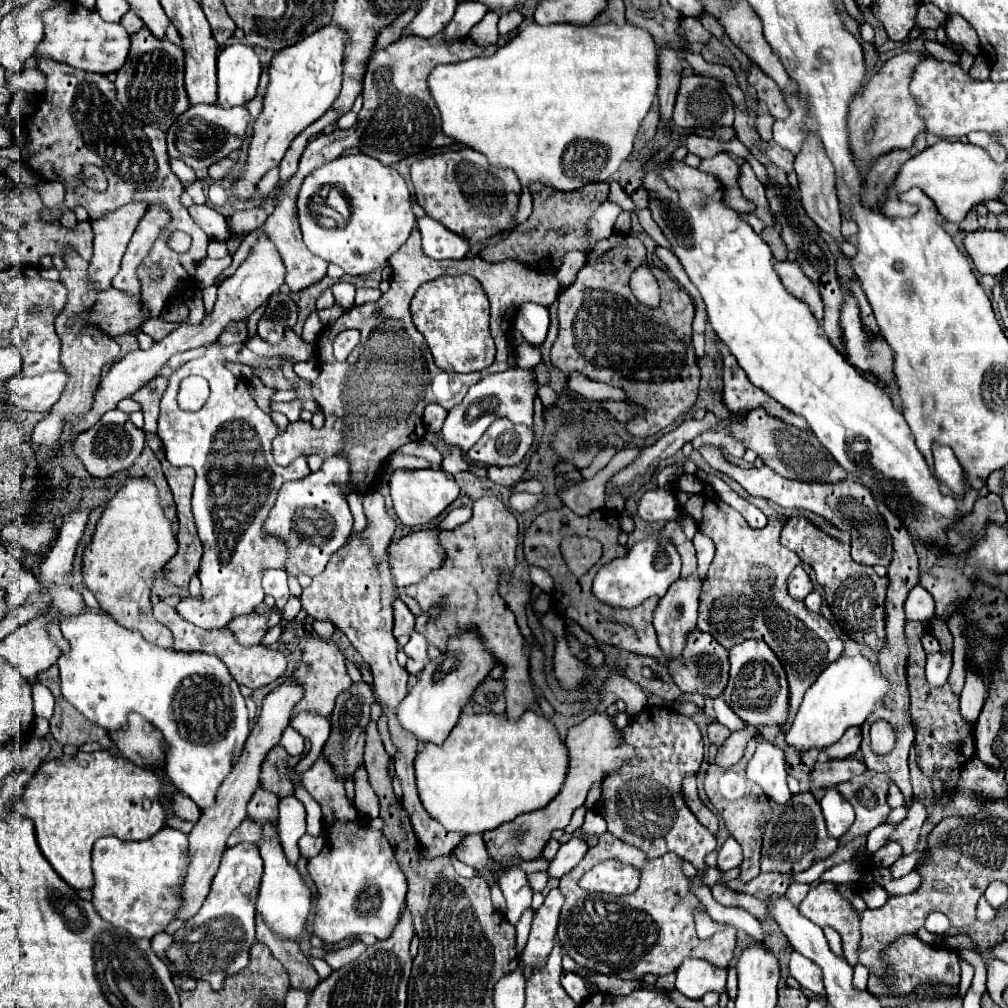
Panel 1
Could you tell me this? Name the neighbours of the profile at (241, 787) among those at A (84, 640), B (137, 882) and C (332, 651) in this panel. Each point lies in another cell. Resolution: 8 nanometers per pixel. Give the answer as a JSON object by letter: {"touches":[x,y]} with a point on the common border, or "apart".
{"A":{"touches":[231,769]},"B":{"touches":[183,877]},"C":{"touches":[300,698]}}

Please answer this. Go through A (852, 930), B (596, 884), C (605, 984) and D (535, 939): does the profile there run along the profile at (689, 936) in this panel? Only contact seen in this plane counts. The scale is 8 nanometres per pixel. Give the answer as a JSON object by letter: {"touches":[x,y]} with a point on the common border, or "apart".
{"A":"apart","B":{"touches":[603,892]},"C":{"touches":[616,976]},"D":{"touches":[560,911]}}

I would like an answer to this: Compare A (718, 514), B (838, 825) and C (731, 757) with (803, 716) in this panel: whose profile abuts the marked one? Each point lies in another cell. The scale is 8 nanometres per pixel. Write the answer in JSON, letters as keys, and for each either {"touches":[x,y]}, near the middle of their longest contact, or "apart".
{"A":{"touches":[809,687]},"B":"apart","C":"apart"}

